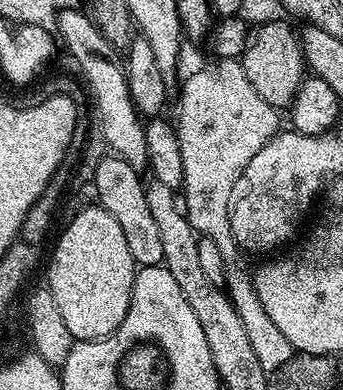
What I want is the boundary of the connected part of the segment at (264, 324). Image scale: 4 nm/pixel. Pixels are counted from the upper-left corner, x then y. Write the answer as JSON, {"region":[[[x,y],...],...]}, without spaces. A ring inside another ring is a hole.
{"region":[[[218,59],[200,73],[183,80],[176,130],[184,161],[182,207],[196,234],[216,243],[225,265],[225,288],[246,330],[249,342],[267,373],[274,372],[296,353],[288,337],[272,324],[256,296],[254,278],[246,267],[244,253],[232,237],[230,205],[232,190],[248,162],[280,129],[279,110],[269,105],[253,88],[241,60]]]}

